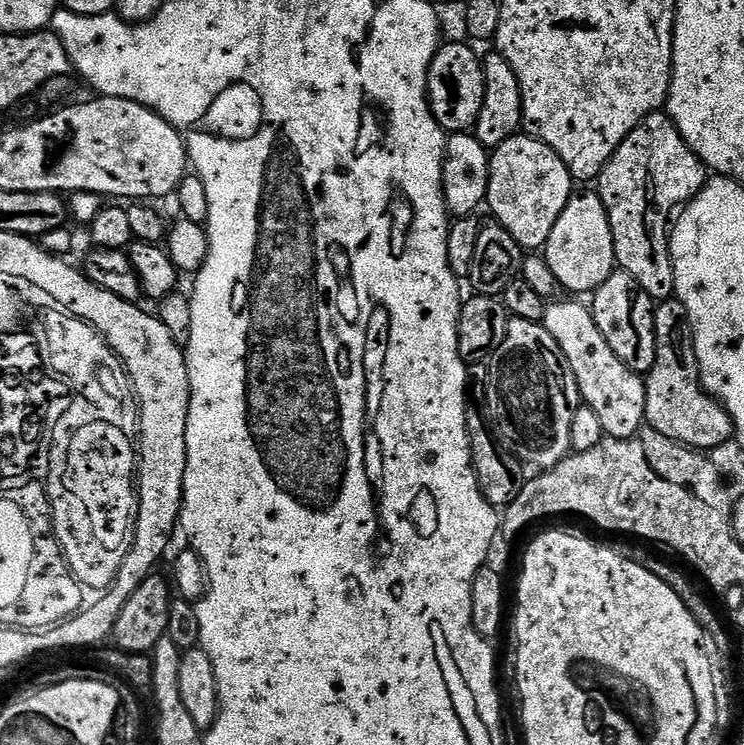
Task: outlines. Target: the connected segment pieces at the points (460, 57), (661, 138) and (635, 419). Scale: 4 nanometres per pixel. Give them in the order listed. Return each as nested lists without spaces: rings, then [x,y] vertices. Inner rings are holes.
[[[445,43],[428,68],[428,103],[432,106],[432,116],[448,134],[475,129],[484,101],[484,65],[481,57],[476,57],[472,49],[475,47],[463,43]]]
[[[663,111],[646,117],[624,139],[598,177],[619,271],[630,274],[654,302],[673,299],[676,283],[668,249],[670,221],[677,209],[699,194],[705,179],[703,162],[686,146]]]
[[[576,298],[564,299],[557,299],[545,307],[543,326],[554,342],[558,342],[564,360],[576,379],[580,399],[587,408],[594,410],[594,414],[598,414],[605,437],[614,440],[630,438],[646,424],[645,377],[630,371],[626,362],[610,350],[610,342],[602,338],[602,330],[598,330],[587,303],[579,304],[581,301]]]

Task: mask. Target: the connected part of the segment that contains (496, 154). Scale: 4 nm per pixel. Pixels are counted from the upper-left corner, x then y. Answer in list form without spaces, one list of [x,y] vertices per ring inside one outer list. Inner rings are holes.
[[[517,134],[497,146],[490,156],[490,182],[488,183],[488,198],[486,208],[493,212],[495,223],[500,224],[520,244],[524,250],[540,250],[545,247],[554,224],[567,206],[567,200],[574,191],[574,181],[570,170],[535,136]]]

